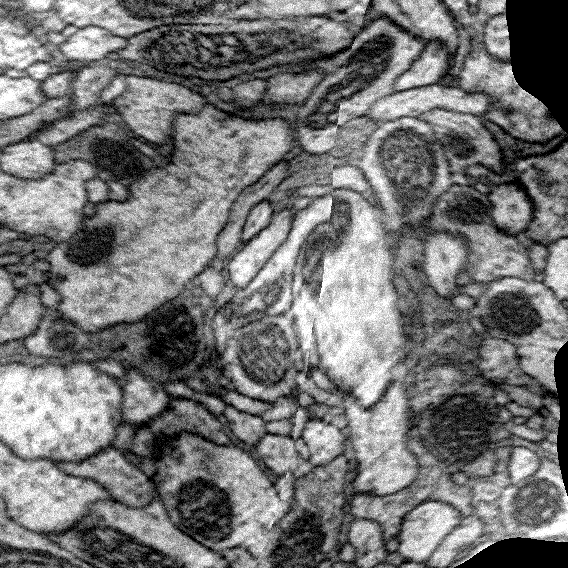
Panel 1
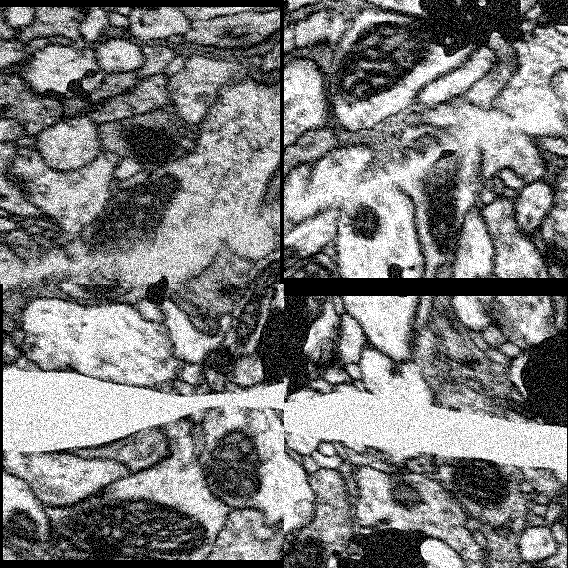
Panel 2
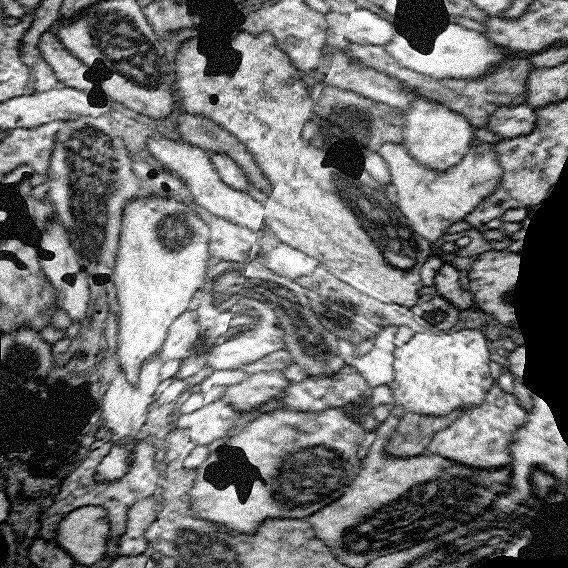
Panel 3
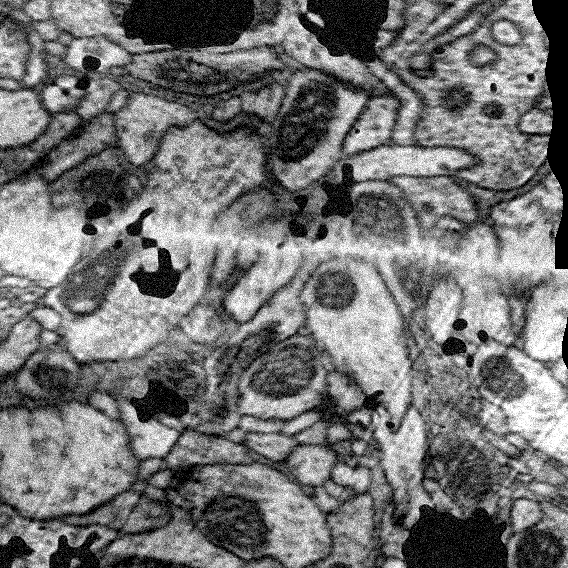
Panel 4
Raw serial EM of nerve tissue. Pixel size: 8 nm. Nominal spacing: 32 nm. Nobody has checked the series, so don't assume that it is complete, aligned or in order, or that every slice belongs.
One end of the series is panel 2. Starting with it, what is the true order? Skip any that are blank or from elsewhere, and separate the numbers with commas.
2, 3, 4, 1

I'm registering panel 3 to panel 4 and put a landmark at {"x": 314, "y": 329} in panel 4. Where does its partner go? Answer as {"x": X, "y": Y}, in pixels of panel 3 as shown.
{"x": 202, "y": 266}

